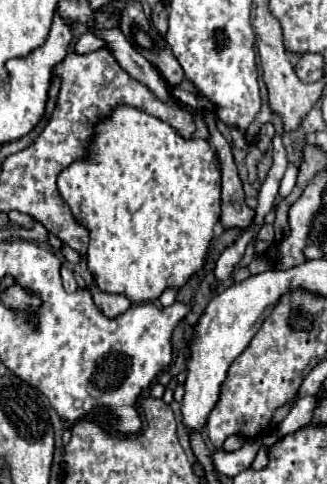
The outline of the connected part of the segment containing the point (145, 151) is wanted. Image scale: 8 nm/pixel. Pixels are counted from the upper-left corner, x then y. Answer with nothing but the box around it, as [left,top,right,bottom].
[57,105,221,303]

